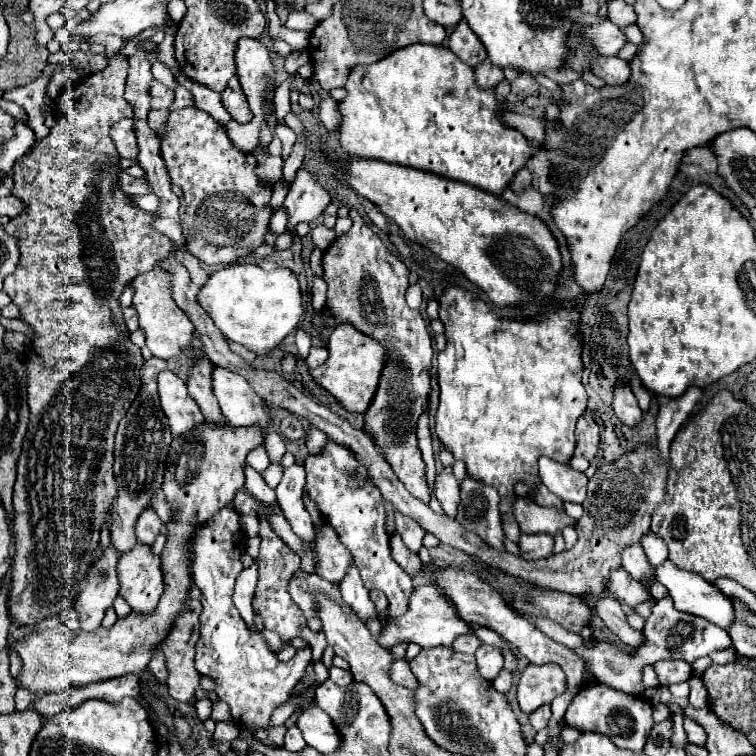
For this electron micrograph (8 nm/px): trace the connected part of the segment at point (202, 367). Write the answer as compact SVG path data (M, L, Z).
M203 357L201 361L197 361L195 369L189 371L187 387L189 387L191 397L197 401L201 413L205 415L205 419L207 419L209 423L223 425L225 419L223 419L223 413L219 411L219 405L217 405L215 393L213 393L211 371L213 371L213 363L211 363L207 357Z

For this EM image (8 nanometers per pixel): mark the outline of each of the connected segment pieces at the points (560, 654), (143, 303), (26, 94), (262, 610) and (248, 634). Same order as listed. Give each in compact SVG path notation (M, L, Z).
M441 567L437 569L437 585L441 587L441 591L453 601L453 605L457 607L459 615L463 615L465 621L469 623L477 623L477 625L485 625L493 631L497 631L505 641L509 641L521 655L525 655L529 659L529 663L535 663L535 665L543 665L543 663L557 663L563 667L565 675L567 675L567 683L569 683L569 689L567 689L567 697L559 695L557 699L553 699L551 703L551 721L549 721L549 729L551 729L551 735L557 735L561 725L563 725L563 715L565 715L565 709L567 705L571 703L575 691L579 691L579 681L585 679L585 673L587 673L587 665L583 663L583 659L569 647L553 641L551 637L547 637L543 631L539 631L533 623L525 621L509 603L505 603L505 599L493 591L493 587L489 583L485 583L483 579L479 579L477 575L471 575L471 573L463 573L459 569L453 569L453 567Z
M155 267L153 271L137 275L133 279L133 287L135 287L133 305L137 307L139 327L145 331L149 351L161 359L187 355L191 351L195 327L191 323L191 319L187 319L187 313L183 309L179 309L179 305L175 303L175 299L171 295L171 275L167 275L167 271L159 271L159 267Z
M47 67L43 71L43 75L39 79L35 79L33 83L3 93L5 101L15 101L17 105L21 105L25 109L25 113L29 115L31 127L45 125L45 107L49 107L53 103L47 95L47 83L49 83L49 77L53 75L53 71L55 71L53 67Z
M265 517L259 523L261 523L261 529L259 529L259 535L261 535L259 583L257 583L257 591L255 591L255 597L253 597L253 609L263 617L265 629L279 633L283 641L303 637L301 633L305 629L309 629L307 619L303 617L299 607L295 607L295 603L291 601L289 591L287 591L287 583L289 583L291 575L299 569L301 559L299 559L297 553L293 553L287 547L287 543L283 543L283 539L279 539L279 535L275 535L275 531L271 529L271 525L269 525L269 521Z
M223 509L205 523L193 539L193 561L191 575L193 583L201 589L201 639L197 641L195 669L201 675L209 675L217 683L217 695L231 707L233 721L245 725L257 725L267 729L271 723L271 711L279 703L291 699L293 689L303 679L305 669L312 663L312 652L309 647L297 650L291 661L279 661L277 653L267 645L263 633L249 629L249 625L239 615L237 607L231 601L235 579L241 573L241 555L245 551L247 537L241 529L239 515L233 509Z

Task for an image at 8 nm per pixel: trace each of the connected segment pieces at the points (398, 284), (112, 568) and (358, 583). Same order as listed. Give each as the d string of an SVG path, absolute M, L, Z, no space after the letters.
M351 207L349 217L353 221L351 229L345 235L337 237L323 253L323 277L329 285L323 315L327 325L335 327L339 323L351 323L389 349L389 359L385 363L379 389L365 413L365 427L383 447L387 463L399 481L407 487L407 491L419 501L429 503L425 463L417 445L415 427L419 415L425 409L427 393L431 389L431 335L427 331L423 315L409 309L405 303L405 291L409 287L407 265L387 249L381 237L369 227L369 223L359 215L355 207Z
M109 545L87 571L85 591L81 591L73 603L73 607L79 613L79 627L99 627L105 609L111 607L115 595L119 593L117 583L119 557L121 557L119 551L115 551L115 547Z
M355 565L349 569L349 573L345 575L345 579L341 581L339 589L341 589L343 601L345 601L347 605L351 605L351 609L355 611L355 615L357 615L363 623L367 623L369 619L379 617L375 605L373 605L371 599L369 599L367 587L363 585L363 581L361 581L361 577L359 577L359 569L357 569Z

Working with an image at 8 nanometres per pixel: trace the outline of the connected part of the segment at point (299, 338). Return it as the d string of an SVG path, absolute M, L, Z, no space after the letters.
M299 327L295 331L295 343L297 343L297 349L299 349L299 357L307 359L309 349L311 349L311 333L307 333L303 327Z

